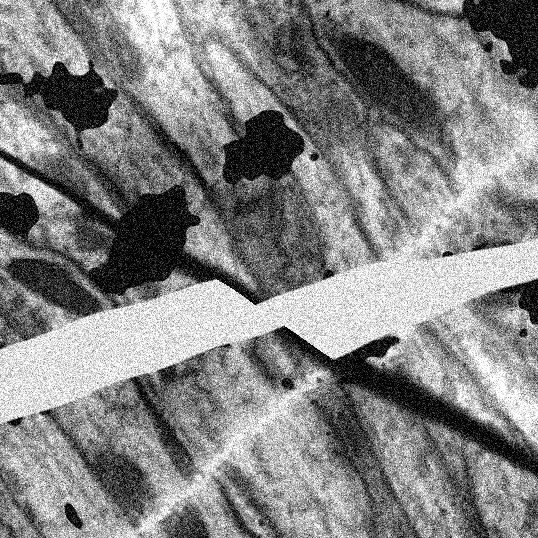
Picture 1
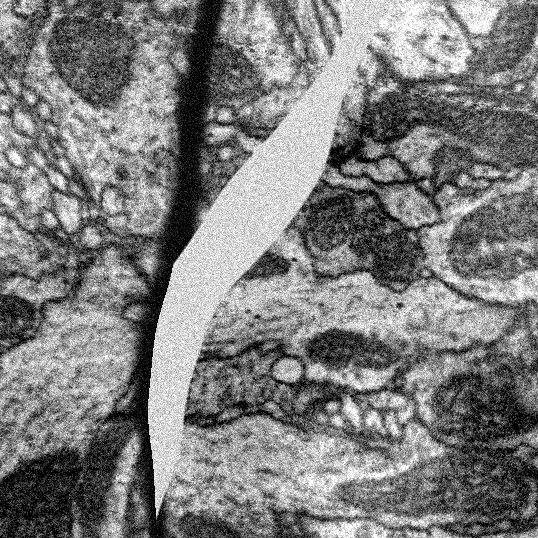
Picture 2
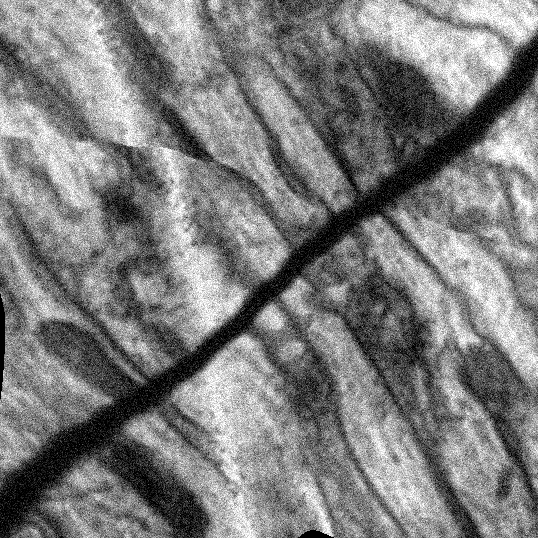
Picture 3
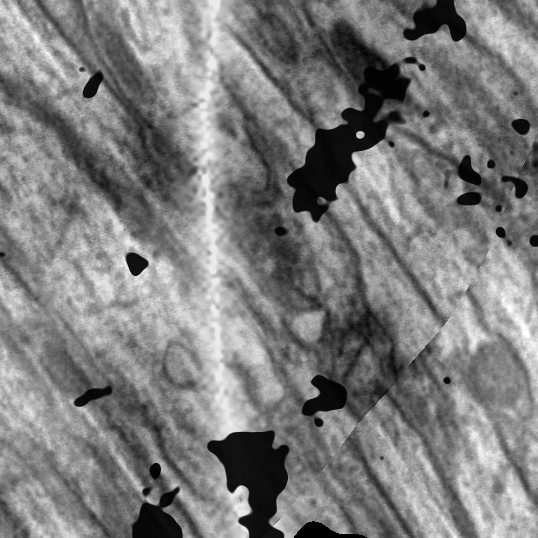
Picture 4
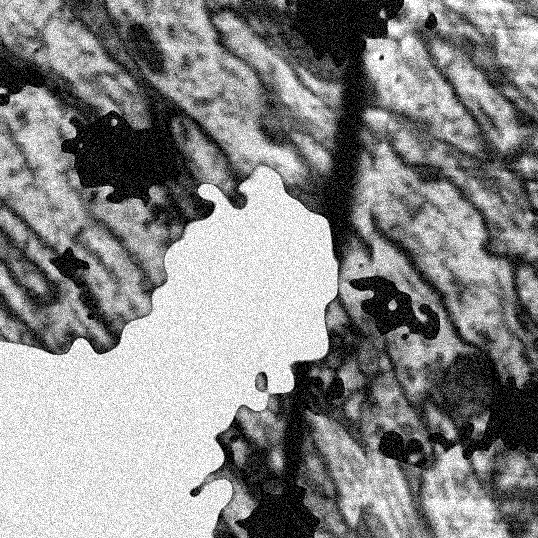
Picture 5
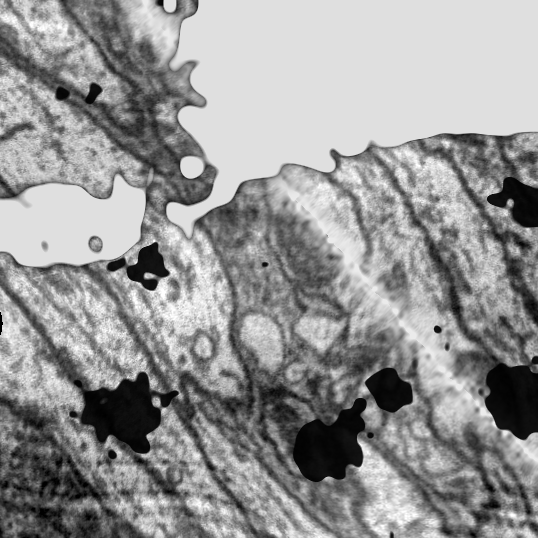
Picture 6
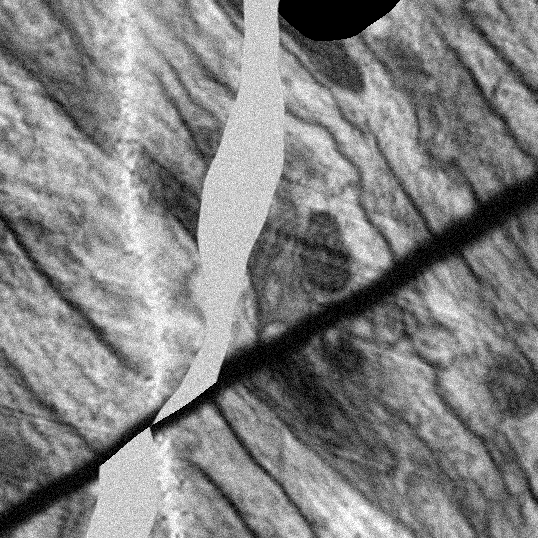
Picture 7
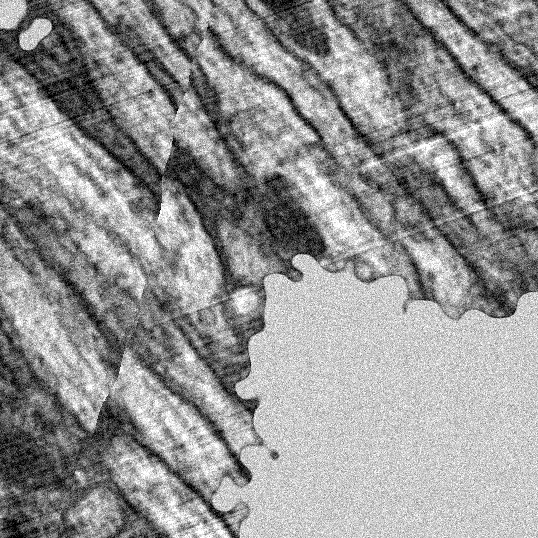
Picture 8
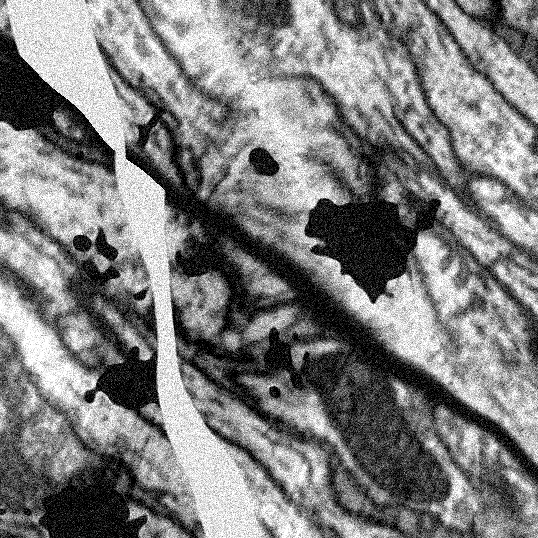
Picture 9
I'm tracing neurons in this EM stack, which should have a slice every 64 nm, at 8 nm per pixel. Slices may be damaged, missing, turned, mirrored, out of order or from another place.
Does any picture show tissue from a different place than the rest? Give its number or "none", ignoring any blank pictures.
2

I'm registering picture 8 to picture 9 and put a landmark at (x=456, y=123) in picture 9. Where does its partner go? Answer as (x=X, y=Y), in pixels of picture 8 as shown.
(x=460, y=139)

